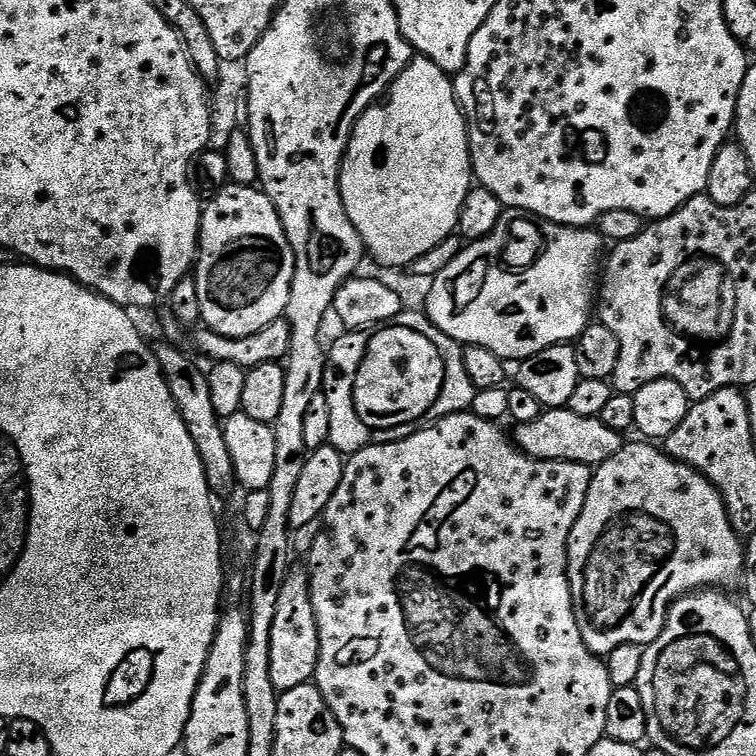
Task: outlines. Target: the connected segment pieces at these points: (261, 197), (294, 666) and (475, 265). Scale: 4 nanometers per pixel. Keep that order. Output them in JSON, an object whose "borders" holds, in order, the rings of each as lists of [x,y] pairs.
{"borders":[[[[232,182],[219,189],[209,200],[212,201],[209,204],[207,201],[202,208],[200,247],[194,265],[198,302],[201,303],[200,319],[219,336],[246,338],[250,334],[258,334],[258,330],[284,316],[296,265],[294,250],[286,238],[286,230],[274,202],[270,202],[259,187],[247,188],[244,184]]],[[[304,570],[289,572],[282,586],[282,595],[278,597],[278,610],[270,634],[270,682],[274,682],[277,693],[294,690],[294,686],[307,684],[316,675],[320,643],[308,577],[309,573]]],[[[517,208],[507,209],[490,235],[461,247],[458,258],[442,274],[431,277],[426,315],[457,344],[482,346],[506,362],[519,362],[555,344],[574,342],[590,322],[588,299],[594,296],[592,267],[600,256],[600,244],[599,231],[591,227],[568,228]]]]}

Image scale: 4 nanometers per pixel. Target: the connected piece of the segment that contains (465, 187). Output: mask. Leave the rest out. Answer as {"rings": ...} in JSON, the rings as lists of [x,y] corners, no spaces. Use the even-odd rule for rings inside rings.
{"rings":[[[417,55],[402,69],[383,97],[358,118],[340,167],[340,193],[364,243],[364,251],[384,268],[407,269],[422,254],[459,229],[462,202],[474,186],[468,149],[468,121],[456,98],[453,77],[425,56]]]}

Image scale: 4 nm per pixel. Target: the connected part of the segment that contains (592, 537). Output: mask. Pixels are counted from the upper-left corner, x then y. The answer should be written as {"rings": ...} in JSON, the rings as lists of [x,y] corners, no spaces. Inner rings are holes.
{"rings":[[[639,442],[640,444],[625,443],[614,458],[595,465],[590,482],[590,490],[586,494],[586,502],[582,506],[582,514],[578,514],[578,522],[574,522],[574,530],[570,534],[568,543],[568,581],[572,591],[572,605],[574,606],[574,618],[578,622],[578,630],[582,634],[582,642],[596,656],[606,658],[618,646],[623,644],[653,644],[658,634],[664,629],[664,623],[668,617],[668,609],[675,600],[690,592],[708,590],[713,586],[724,586],[732,579],[739,577],[744,570],[745,545],[741,536],[732,529],[732,523],[728,517],[728,511],[720,497],[719,490],[704,477],[699,470],[688,464],[683,464],[668,455],[663,447],[652,442]]]}

